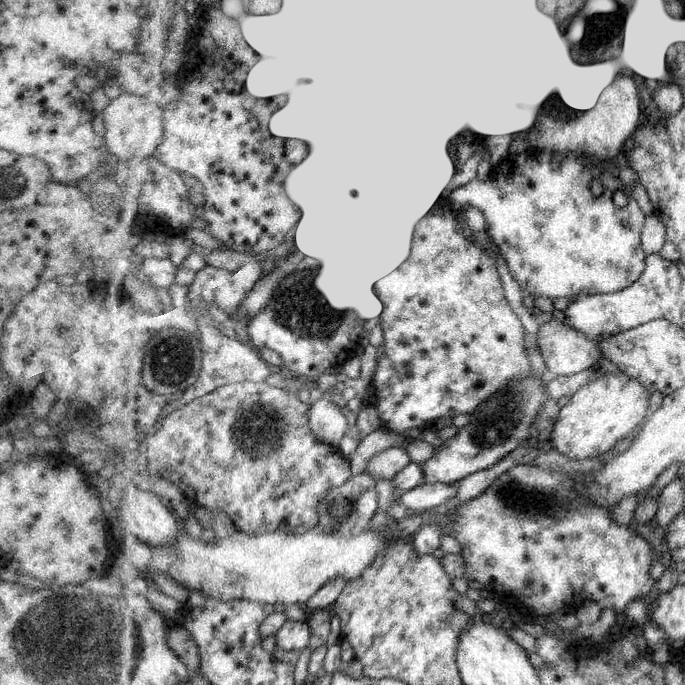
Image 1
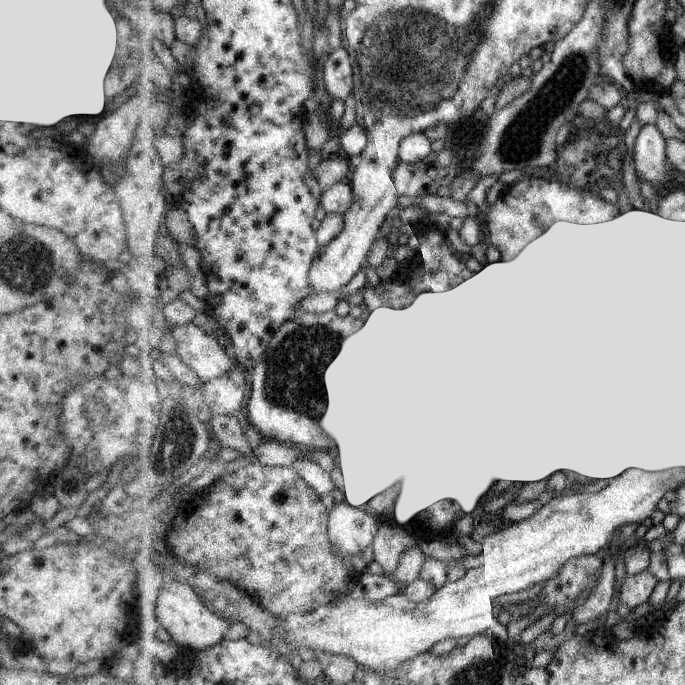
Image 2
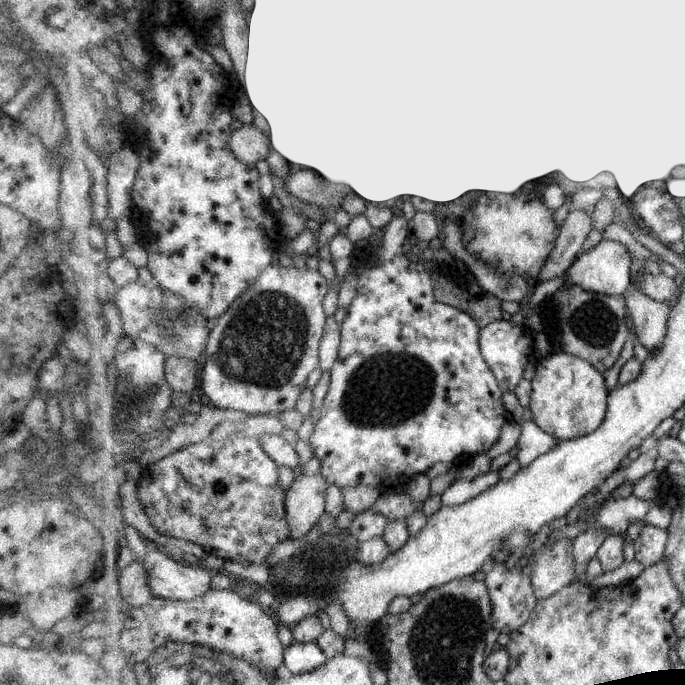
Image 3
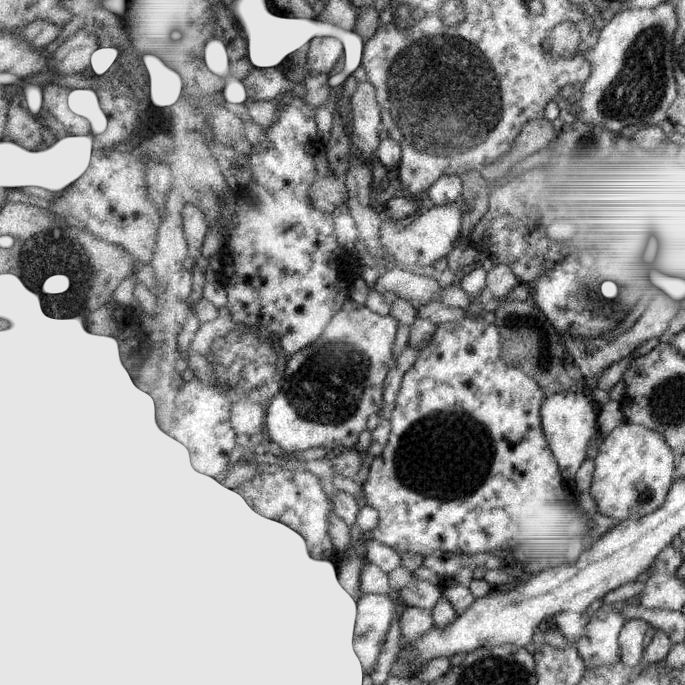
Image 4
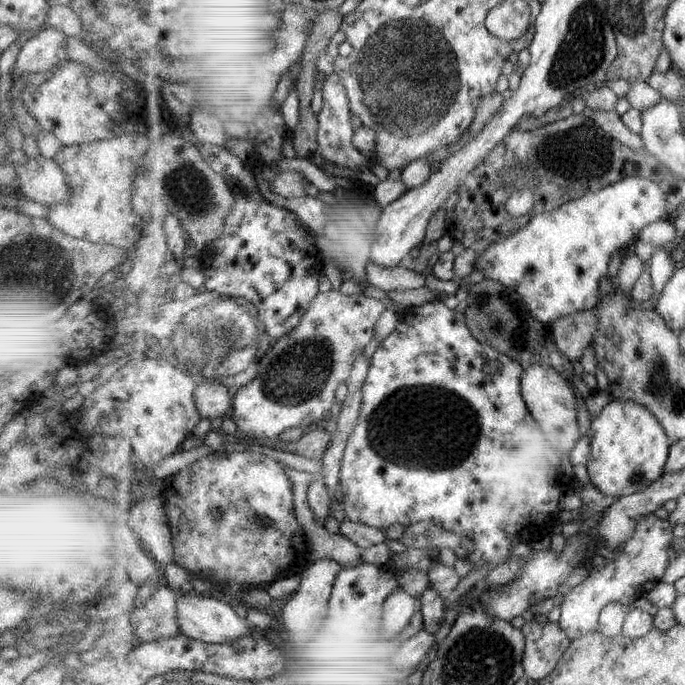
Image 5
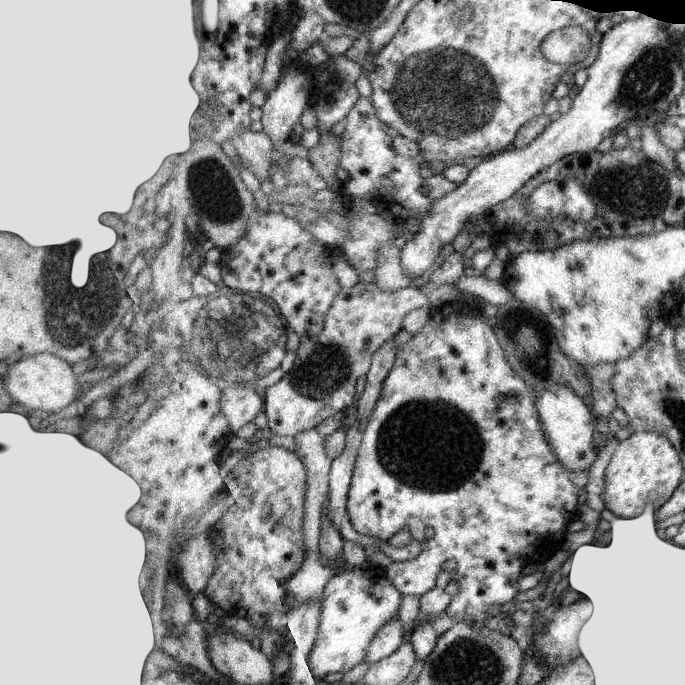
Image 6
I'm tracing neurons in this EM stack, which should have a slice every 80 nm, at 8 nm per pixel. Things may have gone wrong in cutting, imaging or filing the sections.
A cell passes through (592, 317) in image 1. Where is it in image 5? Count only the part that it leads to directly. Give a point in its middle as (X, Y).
(675, 308)

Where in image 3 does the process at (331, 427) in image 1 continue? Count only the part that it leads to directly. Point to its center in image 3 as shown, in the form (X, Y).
(306, 496)

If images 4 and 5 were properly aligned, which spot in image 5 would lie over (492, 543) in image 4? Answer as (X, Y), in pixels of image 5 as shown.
(480, 517)

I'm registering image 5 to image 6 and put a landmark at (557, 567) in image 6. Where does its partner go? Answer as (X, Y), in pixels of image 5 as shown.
(557, 547)

